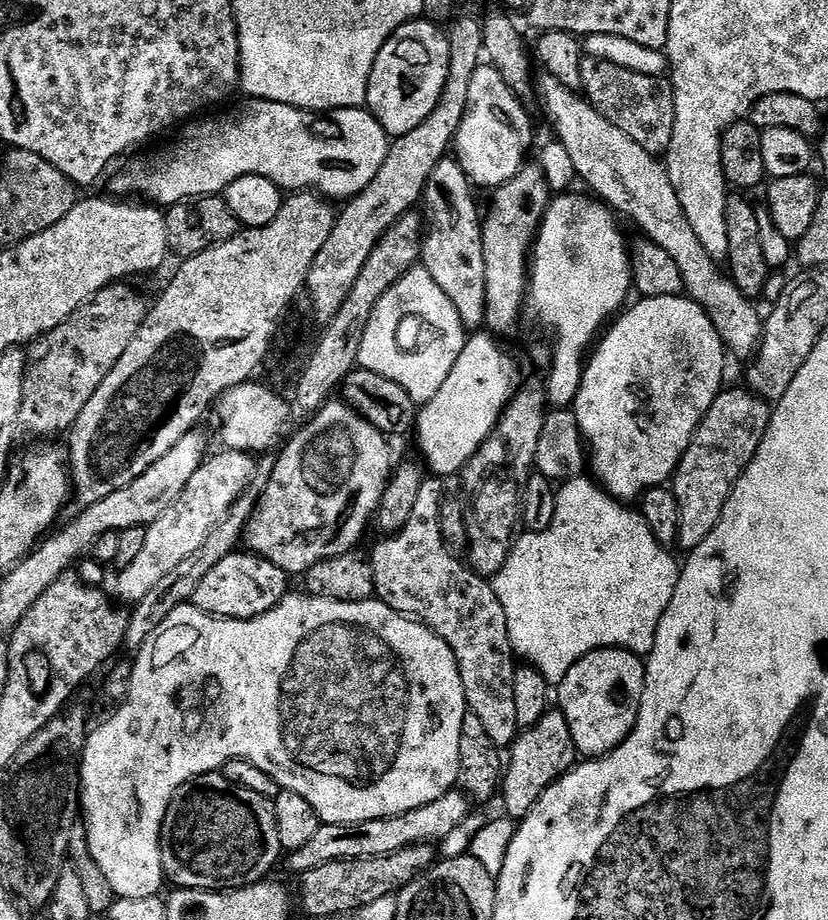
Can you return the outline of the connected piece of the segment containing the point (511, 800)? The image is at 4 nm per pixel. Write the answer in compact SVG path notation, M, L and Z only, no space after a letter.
M550 710L534 726L523 729L506 752L506 767L502 772L502 797L504 808L511 819L519 822L538 802L538 798L554 782L561 780L570 769L576 767L578 753L570 726L558 710Z

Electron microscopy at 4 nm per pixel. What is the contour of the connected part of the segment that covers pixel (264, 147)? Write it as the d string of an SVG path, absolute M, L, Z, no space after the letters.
M249 99L244 103L248 104L226 113L225 116L208 114L185 123L182 128L184 133L177 138L176 144L162 149L157 156L129 159L129 164L112 180L112 188L117 192L113 193L120 198L143 198L160 206L171 206L194 196L221 195L230 182L243 176L261 176L270 178L270 182L292 194L311 190L333 201L344 202L370 186L370 178L374 178L374 174L378 174L378 166L386 162L390 137L367 107L308 112L304 108L269 100Z

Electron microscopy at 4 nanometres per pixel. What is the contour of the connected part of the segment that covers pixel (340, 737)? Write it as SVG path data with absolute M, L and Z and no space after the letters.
M289 594L284 597L284 601L278 606L274 606L274 610L270 610L266 614L262 614L258 618L250 618L249 620L224 620L220 616L208 616L202 610L198 610L196 605L189 602L183 604L178 610L174 610L174 614L170 614L170 618L166 618L166 622L162 622L158 626L158 630L154 630L154 634L147 642L143 644L135 653L133 668L133 677L130 678L130 690L128 697L124 703L115 709L116 712L109 718L105 724L100 724L91 729L88 734L88 741L84 747L84 757L80 760L80 803L82 805L82 823L88 830L88 845L90 846L90 854L94 858L94 862L98 862L98 870L102 870L102 874L106 874L106 878L110 881L110 886L114 886L117 897L121 900L126 898L150 898L151 896L160 896L162 890L160 887L166 884L164 875L164 867L162 866L162 846L160 845L160 835L164 829L164 819L168 813L170 802L174 798L174 794L178 794L178 790L186 782L190 782L194 778L204 776L208 772L215 772L223 769L225 764L232 760L249 760L254 766L258 766L258 770L262 770L266 774L270 774L270 778L274 778L274 782L280 785L281 789L294 794L302 794L302 798L306 798L306 802L310 802L310 806L314 806L314 810L318 814L321 824L349 824L350 822L370 822L378 818L390 818L398 814L406 814L410 810L418 810L418 806L426 806L430 802L434 802L438 798L442 798L442 794L453 791L457 787L460 778L460 759L458 758L458 742L462 738L462 722L464 714L468 711L468 703L464 697L464 687L462 686L462 678L458 674L458 662L454 658L454 650L450 650L450 646L446 646L446 642L442 642L442 638L438 638L438 634L434 634L425 624L421 624L418 620L413 620L411 616L403 616L401 612L390 610L390 606L386 606L379 598L371 600L363 600L362 602L338 602L330 598L318 598L317 596L309 596L307 594Z

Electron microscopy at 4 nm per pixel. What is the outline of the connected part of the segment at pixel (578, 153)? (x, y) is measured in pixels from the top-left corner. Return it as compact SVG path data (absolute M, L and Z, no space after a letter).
M547 74L541 77L541 80L539 77L535 81L534 88L537 93L540 91L540 104L556 127L555 139L566 150L573 173L588 183L589 193L599 197L621 217L629 216L644 231L641 233L647 239L662 246L662 250L674 258L682 274L685 293L704 307L704 313L714 322L725 349L743 362L751 361L760 347L760 336L764 333L762 312L760 316L759 310L752 305L755 303L744 296L742 290L738 290L736 283L723 271L720 273L716 269L719 268L717 261L711 260L706 250L702 250L702 244L682 214L682 206L674 194L667 167L661 161L659 164L656 161L659 159L653 153L642 150L634 138L626 138L626 134L622 134L614 122L598 114L583 95L562 86L558 78Z

